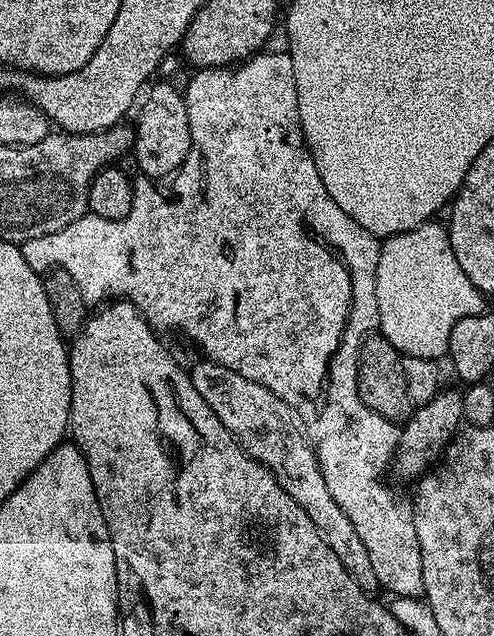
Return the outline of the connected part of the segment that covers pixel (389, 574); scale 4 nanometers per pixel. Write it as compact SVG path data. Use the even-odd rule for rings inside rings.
M283 49L276 50L273 54L269 52L257 52L251 58L233 65L231 68L200 68L195 71L196 74L188 82L188 87L183 87L182 93L184 103L186 104L186 116L190 116L190 128L192 129L192 147L186 156L186 160L180 165L180 169L172 175L167 184L161 184L159 181L145 178L143 176L135 179L133 190L133 202L130 208L130 214L125 219L111 222L110 220L97 218L95 216L85 216L74 220L74 224L70 224L66 228L62 228L53 234L47 234L41 238L31 238L25 242L19 243L22 256L26 256L26 264L30 264L30 268L34 268L37 272L47 271L49 268L59 268L70 272L70 276L74 276L74 284L78 284L78 292L82 292L82 296L88 302L89 307L96 308L101 304L107 303L109 299L127 300L140 309L140 314L147 320L152 329L157 332L165 332L164 330L177 330L180 334L185 334L192 342L197 342L204 349L203 357L209 362L217 362L219 366L230 368L234 372L238 372L242 376L246 376L246 380L254 380L258 384L262 384L266 388L270 388L274 392L274 396L284 399L284 402L292 410L295 410L297 419L302 423L303 429L306 431L307 437L310 439L312 449L316 452L316 458L320 461L322 468L322 476L326 480L326 488L330 488L330 496L334 496L334 500L338 500L338 508L342 508L342 512L346 512L346 516L350 516L350 524L354 524L354 532L358 532L358 536L362 536L362 544L366 544L366 552L370 552L370 564L374 564L374 576L378 576L380 581L379 589L389 590L392 596L396 598L420 598L424 592L422 584L422 552L418 548L418 532L414 532L414 520L412 519L412 508L407 497L399 498L396 494L384 494L384 473L389 473L390 467L393 465L396 449L400 443L401 427L397 423L386 420L382 416L378 416L378 412L374 412L370 408L366 408L366 404L362 404L362 400L358 396L358 360L360 359L360 345L364 343L365 338L373 333L378 326L378 296L376 295L376 256L378 253L378 242L375 237L370 236L369 231L361 230L358 224L352 222L350 216L346 216L342 212L342 208L336 206L335 198L330 198L326 192L326 184L322 184L322 176L318 176L318 166L316 161L312 159L312 151L308 149L304 141L304 132L300 130L300 117L298 116L298 92L296 91L296 83L294 82L294 66L296 62L292 59L291 54Z

